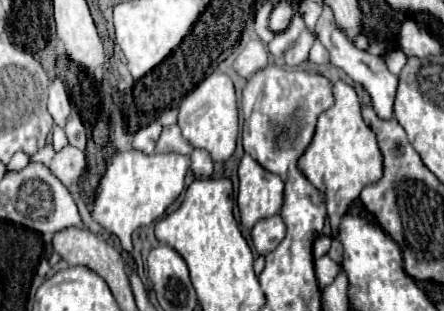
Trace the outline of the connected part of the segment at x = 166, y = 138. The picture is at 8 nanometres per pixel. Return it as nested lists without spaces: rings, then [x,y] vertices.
[[[168,125],[164,127],[158,143],[156,143],[156,151],[158,153],[166,153],[166,151],[176,151],[176,153],[184,153],[190,155],[192,153],[192,145],[184,139],[182,131],[178,125]]]

